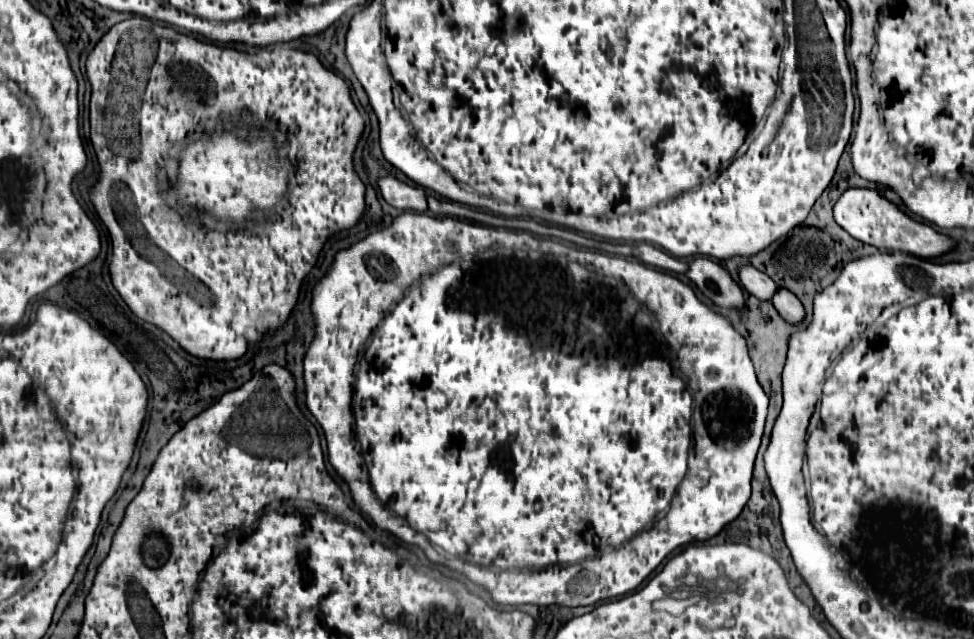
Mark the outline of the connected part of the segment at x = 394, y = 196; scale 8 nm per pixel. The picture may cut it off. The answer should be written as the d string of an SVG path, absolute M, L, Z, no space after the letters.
M381 176L381 178L377 178L377 186L379 186L381 196L385 198L385 202L391 204L393 208L417 210L417 212L425 212L427 210L425 190L423 188L409 186L409 184L401 182L395 176Z

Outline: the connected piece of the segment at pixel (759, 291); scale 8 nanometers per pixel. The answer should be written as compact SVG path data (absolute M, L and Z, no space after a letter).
M751 264L739 266L739 284L753 296L761 300L771 300L773 290L777 290L777 284L761 270L753 268Z

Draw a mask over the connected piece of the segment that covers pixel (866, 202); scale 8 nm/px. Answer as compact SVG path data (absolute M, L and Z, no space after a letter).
M849 188L835 202L833 218L855 240L861 240L861 242L871 244L871 246L881 248L881 250L883 248L885 250L899 250L899 252L915 254L915 256L921 256L921 258L931 258L931 256L941 256L943 252L953 248L953 242L949 238L937 234L929 224L921 224L913 218L907 218L905 212L901 212L895 204L885 200L875 190Z

